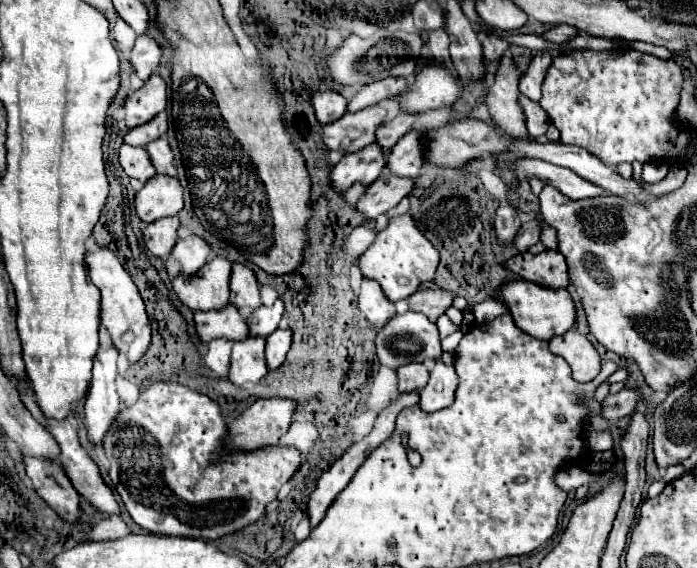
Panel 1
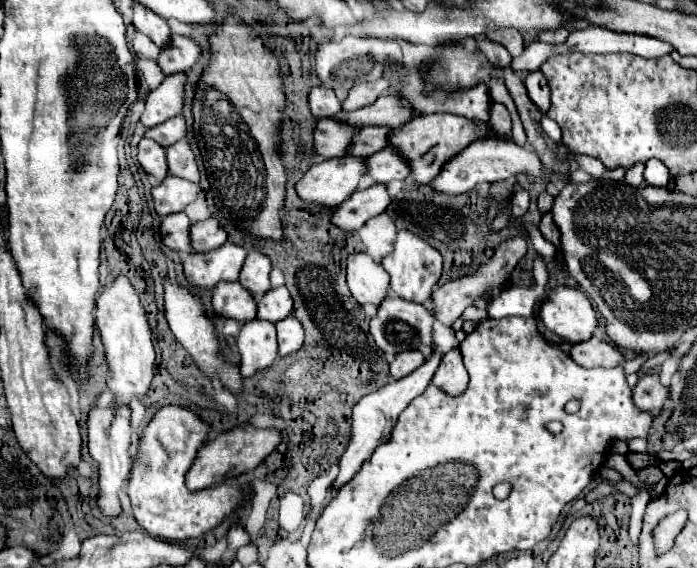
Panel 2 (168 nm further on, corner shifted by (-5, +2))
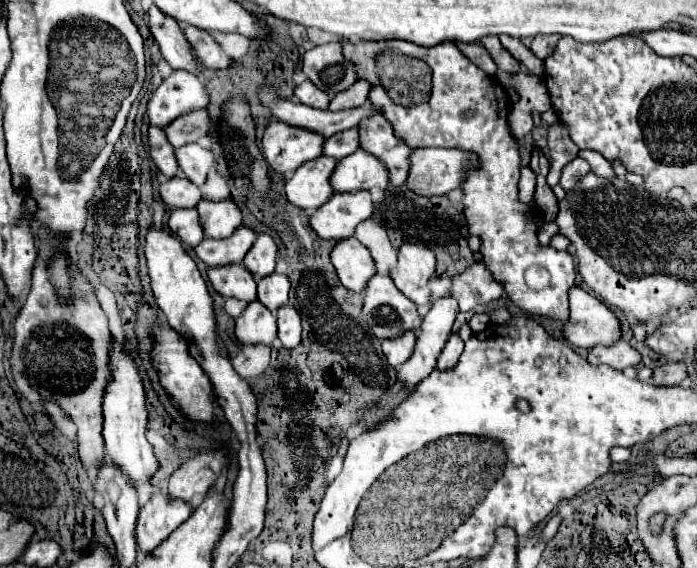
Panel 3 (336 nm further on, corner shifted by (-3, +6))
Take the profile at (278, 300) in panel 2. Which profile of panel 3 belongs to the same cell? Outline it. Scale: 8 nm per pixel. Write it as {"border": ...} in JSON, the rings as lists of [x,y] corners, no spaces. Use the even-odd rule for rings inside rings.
{"border":[[[272,274],[258,280],[258,300],[274,314],[278,308],[288,304],[290,280],[284,274]]]}

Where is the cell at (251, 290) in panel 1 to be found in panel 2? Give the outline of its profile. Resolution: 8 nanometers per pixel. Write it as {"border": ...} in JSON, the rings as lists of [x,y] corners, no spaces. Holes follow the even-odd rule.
{"border":[[[252,250],[244,260],[244,266],[242,266],[238,282],[258,298],[266,290],[270,290],[270,278],[268,278],[270,268],[272,268],[270,258],[266,254],[258,252],[258,250]]]}

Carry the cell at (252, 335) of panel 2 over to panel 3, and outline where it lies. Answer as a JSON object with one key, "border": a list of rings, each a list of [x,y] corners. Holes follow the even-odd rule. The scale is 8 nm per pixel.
{"border":[[[258,300],[248,304],[236,320],[236,338],[242,346],[272,346],[276,340],[276,316]]]}

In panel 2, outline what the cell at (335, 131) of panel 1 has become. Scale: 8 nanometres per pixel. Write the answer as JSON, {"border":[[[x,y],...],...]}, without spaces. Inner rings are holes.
{"border":[[[320,118],[312,132],[314,154],[330,160],[334,156],[346,156],[348,146],[352,144],[354,128],[344,122],[336,122],[334,118]]]}

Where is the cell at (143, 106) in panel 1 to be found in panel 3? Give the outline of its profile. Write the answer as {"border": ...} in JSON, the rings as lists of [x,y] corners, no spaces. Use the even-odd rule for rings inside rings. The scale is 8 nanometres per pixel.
{"border":[[[174,70],[152,94],[146,104],[150,126],[164,128],[184,112],[204,108],[208,94],[200,78],[186,70]]]}

